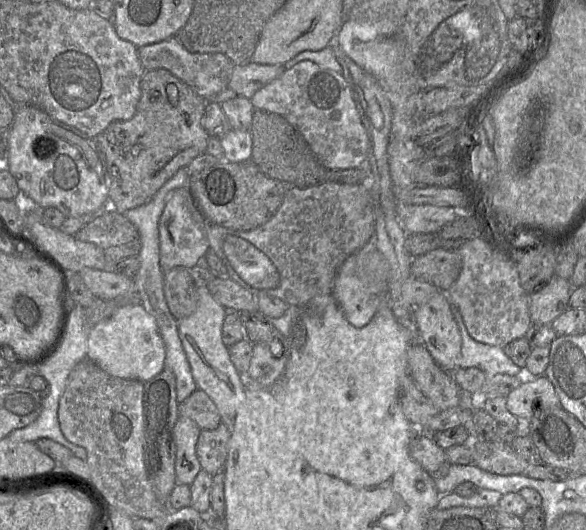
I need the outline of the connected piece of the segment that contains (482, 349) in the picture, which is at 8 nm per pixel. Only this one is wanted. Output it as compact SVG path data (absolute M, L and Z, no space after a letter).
M451 303L450 308L462 339L458 368L475 367L482 370L487 377L493 377L497 374L507 374L525 378L524 370L513 363L505 354L503 348L474 340L469 335L457 306Z

